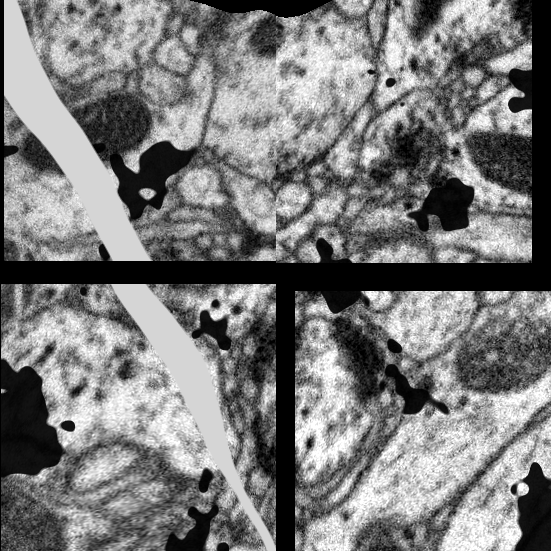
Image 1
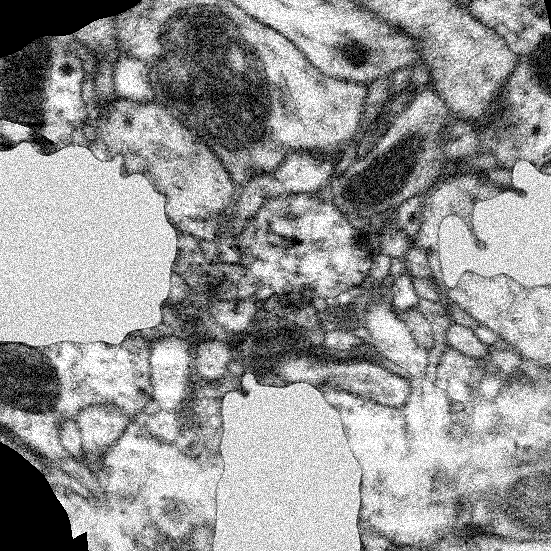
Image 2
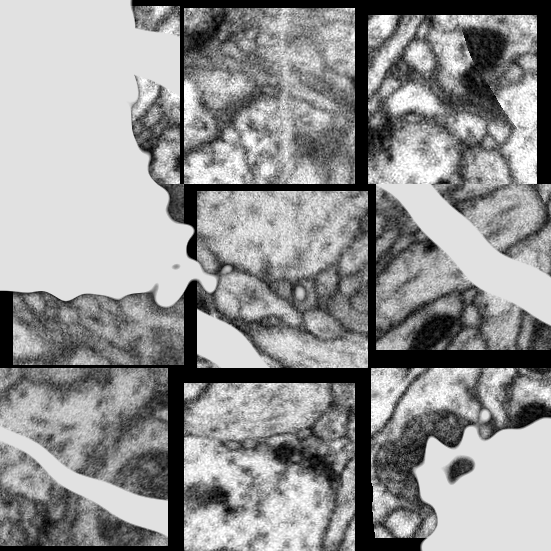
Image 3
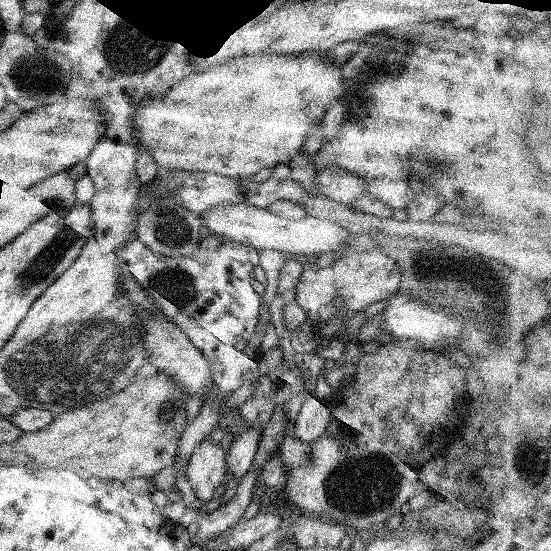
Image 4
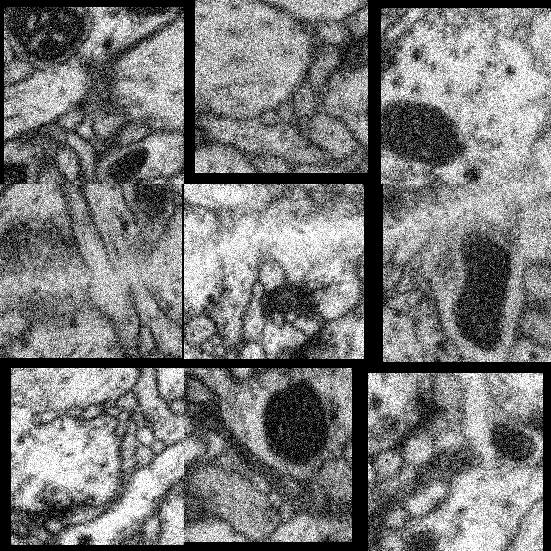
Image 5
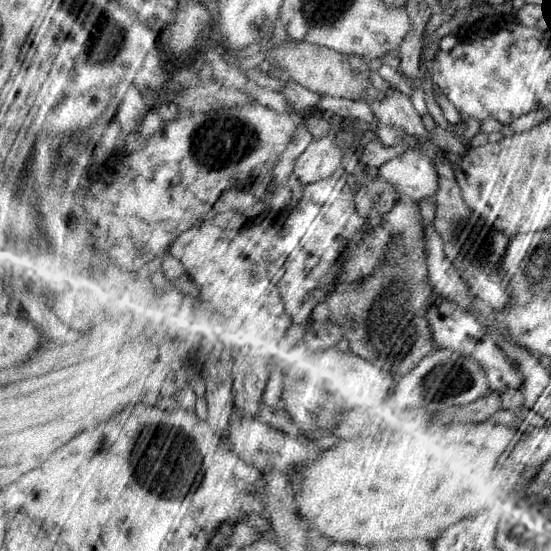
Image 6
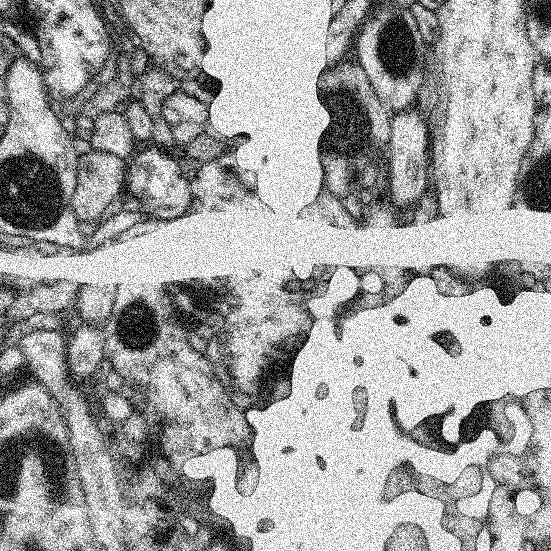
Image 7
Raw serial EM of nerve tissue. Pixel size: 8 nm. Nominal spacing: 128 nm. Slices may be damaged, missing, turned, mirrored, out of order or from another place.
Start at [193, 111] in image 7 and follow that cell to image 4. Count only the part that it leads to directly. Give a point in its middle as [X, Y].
[206, 470]

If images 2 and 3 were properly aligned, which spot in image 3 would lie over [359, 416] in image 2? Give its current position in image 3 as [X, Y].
[3, 412]

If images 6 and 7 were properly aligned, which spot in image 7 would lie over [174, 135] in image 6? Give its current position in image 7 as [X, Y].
[125, 365]

